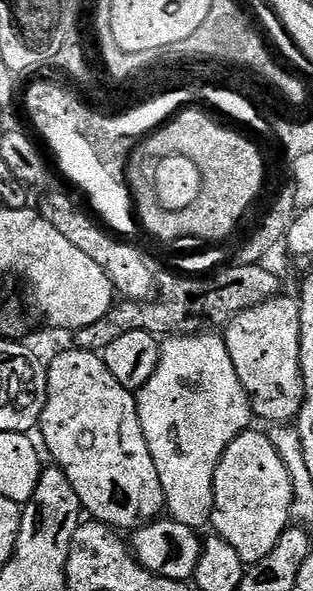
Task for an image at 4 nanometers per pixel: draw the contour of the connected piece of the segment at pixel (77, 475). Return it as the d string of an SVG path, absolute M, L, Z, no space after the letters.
M74 346L68 348L68 352L49 360L47 405L39 420L43 440L55 459L52 461L63 469L71 485L77 490L84 513L90 519L99 520L116 530L141 528L160 519L165 501L157 466L153 466L153 454L149 454L149 446L141 430L136 397L132 389L121 386L121 382L117 382L117 378L109 374L109 366L105 366L100 353L86 352L84 348Z

